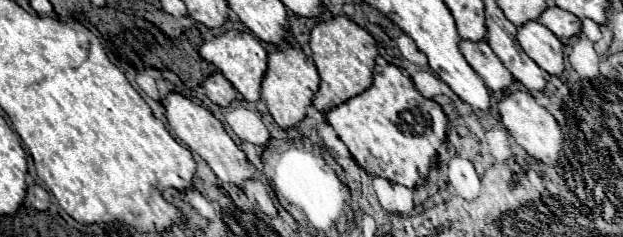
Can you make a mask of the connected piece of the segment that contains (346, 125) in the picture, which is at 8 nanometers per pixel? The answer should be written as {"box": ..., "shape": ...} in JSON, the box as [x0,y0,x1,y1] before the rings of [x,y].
{"box":[326,64,448,188],"shape":[[[394,64],[376,66],[374,84],[366,92],[330,110],[326,118],[368,174],[388,178],[408,188],[416,188],[420,180],[428,178],[432,160],[438,158],[448,132],[448,118],[442,106],[424,98],[414,88],[412,78]]]}

